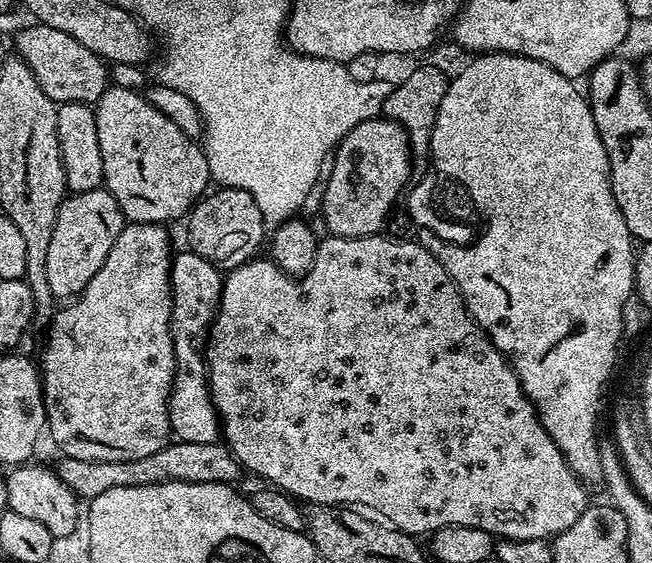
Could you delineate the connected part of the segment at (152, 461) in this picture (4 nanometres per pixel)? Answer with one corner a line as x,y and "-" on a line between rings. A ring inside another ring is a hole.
169,442
165,448
158,450
158,454
149,454
147,458
134,458
126,462
102,462
101,460
83,460
73,456
61,455
60,461
54,464
54,470
70,486
70,490
78,498
85,496
85,501
98,498
98,494
106,494
106,490
115,490
118,486
148,486
161,484
162,482
218,482
219,484
235,485
236,479
242,476
240,463
236,461
234,454
227,444
217,442

